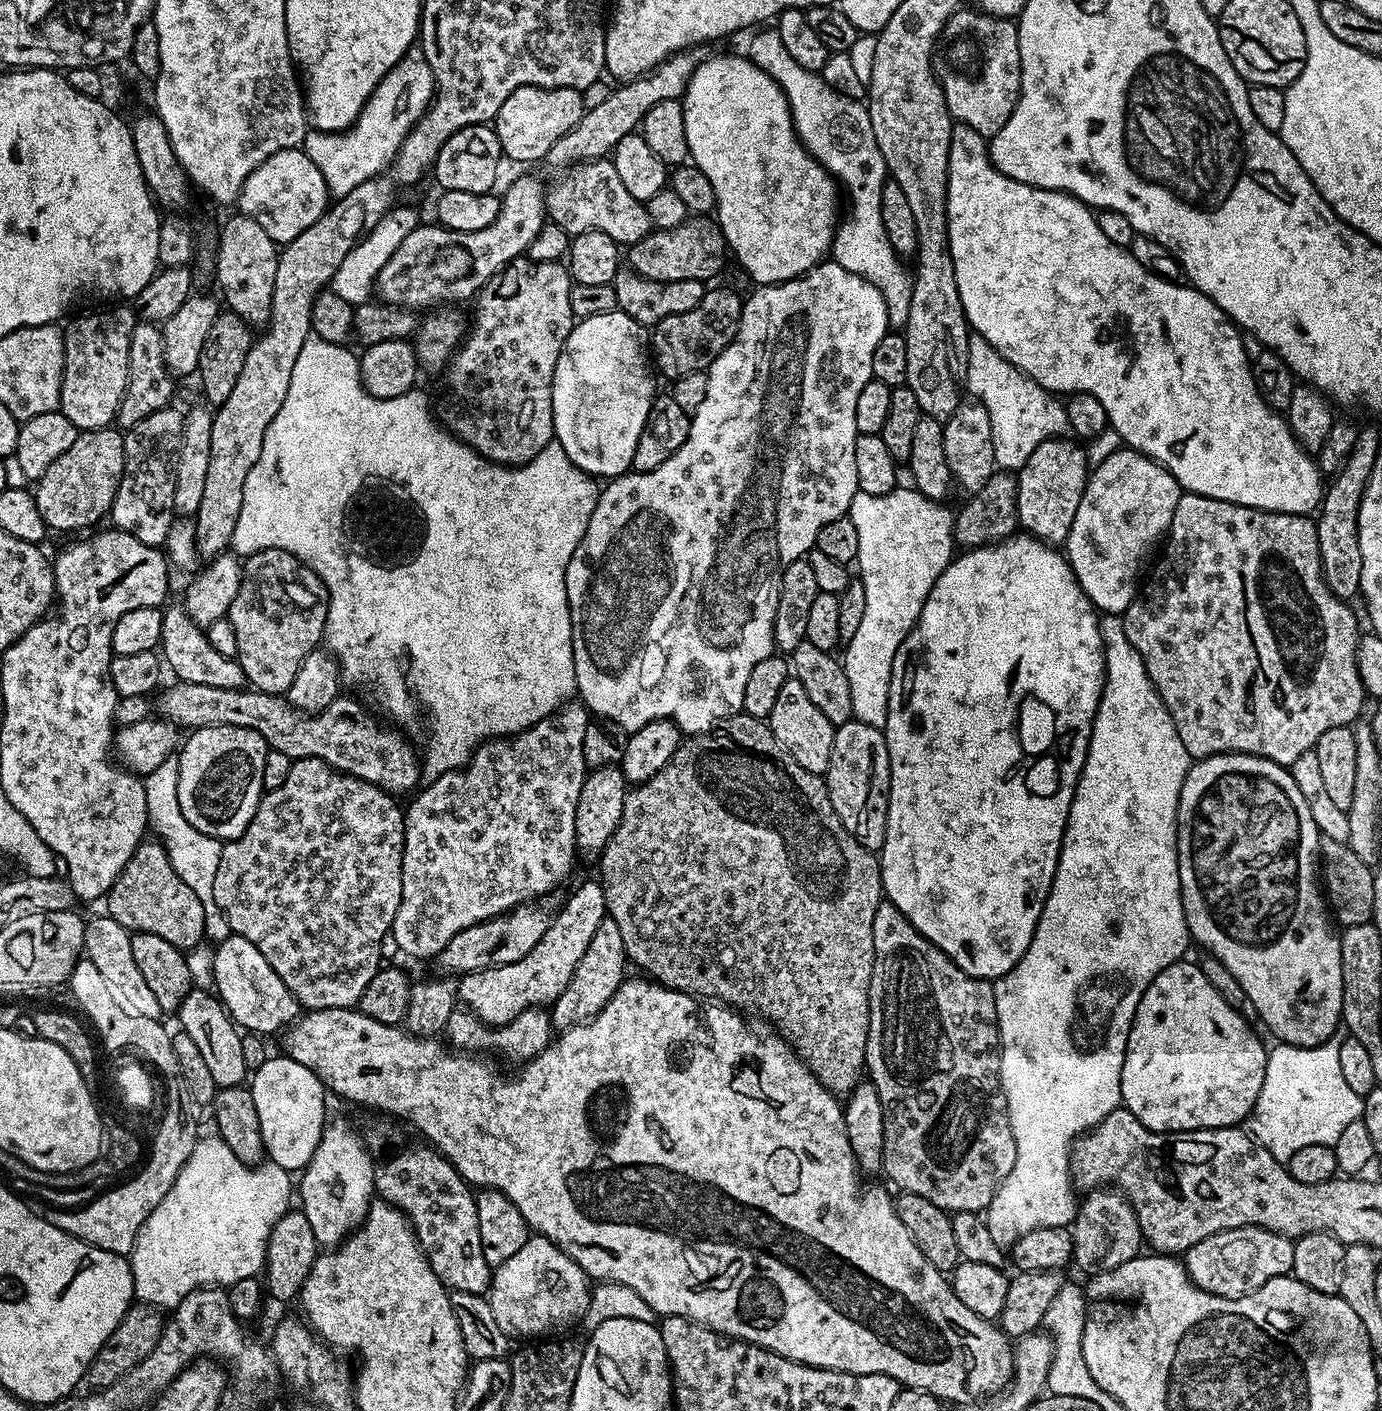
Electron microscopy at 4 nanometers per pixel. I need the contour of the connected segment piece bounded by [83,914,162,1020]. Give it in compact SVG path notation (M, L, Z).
M107 914L89 919L84 925L84 951L83 955L102 974L106 986L110 989L110 995L116 999L118 1007L131 1014L133 1018L154 1018L160 1020L162 1013L158 1006L150 986L146 986L146 978L142 978L142 973L138 970L134 962L134 950L130 950L132 941L128 929L123 928L114 918Z

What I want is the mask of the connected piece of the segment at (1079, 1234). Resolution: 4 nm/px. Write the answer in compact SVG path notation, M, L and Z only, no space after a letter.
M1105 1186L1087 1193L1079 1201L1076 1218L1070 1227L1075 1267L1080 1267L1088 1276L1104 1276L1123 1264L1131 1265L1141 1255L1142 1237L1136 1211L1130 1206L1127 1196L1119 1190Z

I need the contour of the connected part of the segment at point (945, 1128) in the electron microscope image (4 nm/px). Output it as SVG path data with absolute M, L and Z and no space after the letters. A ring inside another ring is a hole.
M881 902L874 914L874 970L870 978L870 1026L866 1042L867 1079L878 1090L882 1098L884 1111L884 1167L883 1175L888 1175L900 1192L922 1194L926 1202L943 1208L945 1212L983 1213L988 1203L996 1197L996 1188L1004 1179L1016 1161L1014 1130L1010 1126L1006 1094L1000 1081L1000 1027L996 1017L996 989L989 981L979 980L966 975L960 967L938 946L925 938L893 904Z

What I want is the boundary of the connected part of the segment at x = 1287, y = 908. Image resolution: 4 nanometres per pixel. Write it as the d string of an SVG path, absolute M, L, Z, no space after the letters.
M1243 754L1205 756L1191 765L1182 782L1177 806L1177 860L1181 878L1181 902L1184 903L1185 920L1191 939L1195 943L1197 940L1204 947L1205 953L1217 956L1222 966L1226 966L1226 970L1230 970L1230 974L1238 978L1238 986L1246 990L1246 998L1250 998L1258 1020L1277 1036L1275 1039L1299 1048L1313 1048L1333 1039L1337 1035L1336 1027L1339 1029L1342 1024L1342 954L1340 938L1318 879L1320 837L1319 830L1314 826L1314 818L1310 818L1310 806L1306 806L1302 790L1298 790L1291 771L1285 765L1263 760L1260 756Z

